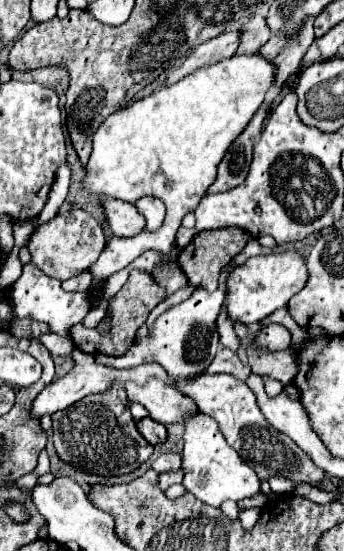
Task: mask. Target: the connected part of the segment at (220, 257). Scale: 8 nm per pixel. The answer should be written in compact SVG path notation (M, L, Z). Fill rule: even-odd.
M221 228L221 230L207 230L199 232L181 252L179 252L179 268L185 272L187 282L193 286L201 286L209 292L217 288L217 276L223 264L229 264L249 242L251 234L243 232L241 228Z

